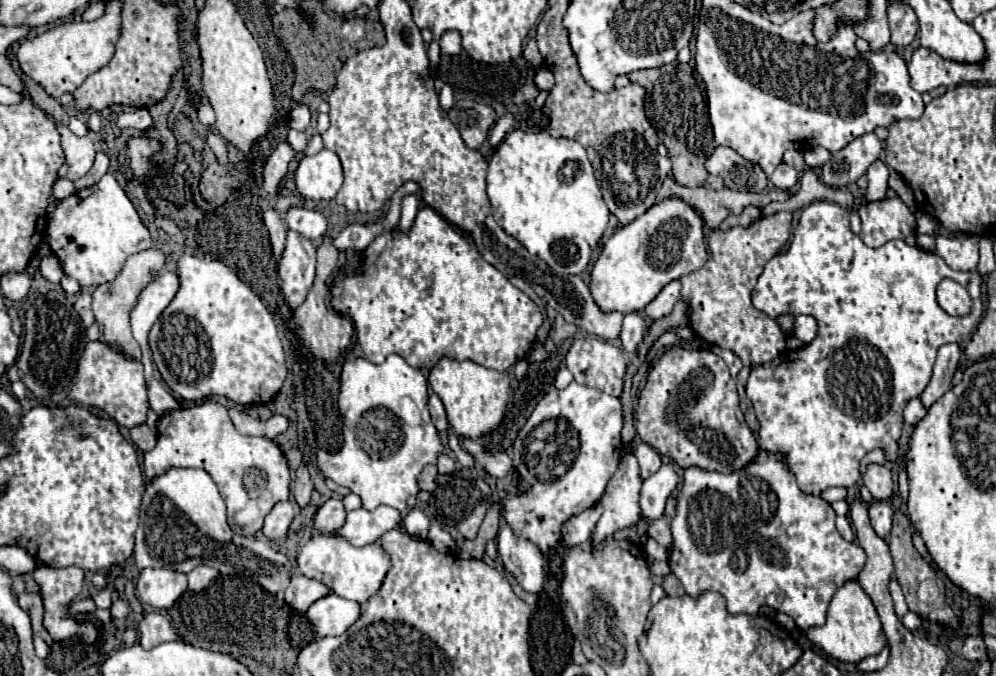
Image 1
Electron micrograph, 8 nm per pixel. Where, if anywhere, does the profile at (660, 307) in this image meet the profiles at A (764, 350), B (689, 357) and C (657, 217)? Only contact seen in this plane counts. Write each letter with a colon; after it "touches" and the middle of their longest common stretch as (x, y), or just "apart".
A: touches (680, 288)
B: apart
C: touches (659, 292)

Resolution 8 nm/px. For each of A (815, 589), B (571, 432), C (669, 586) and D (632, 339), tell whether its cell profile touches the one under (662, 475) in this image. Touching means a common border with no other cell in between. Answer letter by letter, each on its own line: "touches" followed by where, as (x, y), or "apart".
A: touches (679, 483)
B: apart
C: apart
D: apart

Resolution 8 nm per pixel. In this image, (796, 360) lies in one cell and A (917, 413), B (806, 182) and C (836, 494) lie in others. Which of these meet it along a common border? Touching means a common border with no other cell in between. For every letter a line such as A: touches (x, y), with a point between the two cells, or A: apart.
A: touches (906, 404)
B: touches (806, 206)
C: touches (834, 486)

